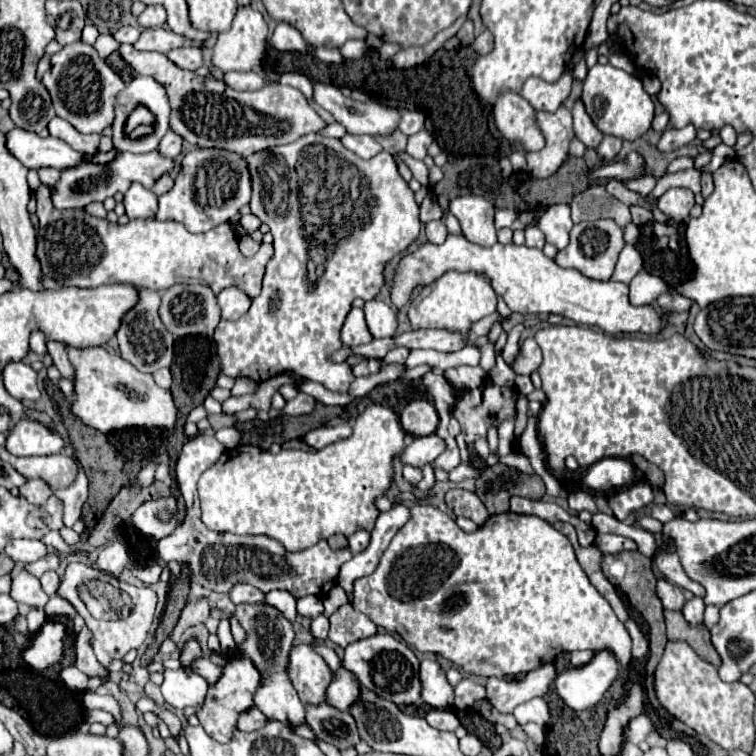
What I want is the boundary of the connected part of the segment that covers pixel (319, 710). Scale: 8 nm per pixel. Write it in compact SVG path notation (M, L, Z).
M327 703L305 705L305 719L319 739L323 739L339 749L355 747L361 741L351 713L333 709Z

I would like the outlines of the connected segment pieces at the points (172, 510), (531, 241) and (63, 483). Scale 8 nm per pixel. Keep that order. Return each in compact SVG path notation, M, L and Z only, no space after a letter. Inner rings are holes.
M173 495L149 499L137 507L133 513L133 525L155 539L167 537L178 526L177 501Z
M529 225L525 227L525 245L527 247L537 247L537 249L543 249L545 245L545 237L541 233L541 229L537 225Z
M3 453L3 461L11 463L27 479L43 479L51 489L61 489L73 483L77 465L65 453L55 453L47 457L15 457Z

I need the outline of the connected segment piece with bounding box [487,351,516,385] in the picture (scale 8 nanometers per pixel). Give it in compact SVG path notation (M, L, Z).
M502 351L496 358L495 366L488 372L489 381L493 381L496 385L511 385L513 384L516 374L505 363L502 357Z

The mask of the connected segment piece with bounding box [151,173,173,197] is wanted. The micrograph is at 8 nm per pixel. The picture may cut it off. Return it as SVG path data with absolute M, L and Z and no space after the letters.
M165 173L163 177L159 177L159 181L155 181L155 185L153 185L153 189L151 189L151 191L159 197L159 195L167 193L171 187L173 187L173 177L171 177L169 173Z

